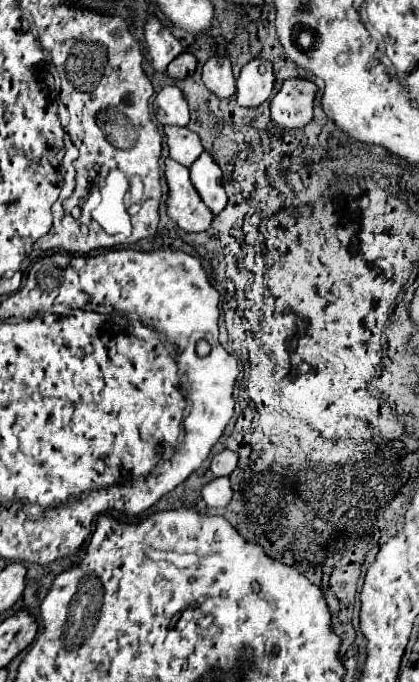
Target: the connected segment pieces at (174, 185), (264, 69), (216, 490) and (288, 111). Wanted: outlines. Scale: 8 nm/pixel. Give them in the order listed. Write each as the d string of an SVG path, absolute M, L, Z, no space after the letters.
M168 157L164 175L168 181L168 217L188 233L208 231L214 215L194 189L188 167Z
M256 57L248 65L244 65L238 81L236 81L236 99L242 107L258 107L262 105L274 87L272 65L266 59Z
M218 477L218 479L210 481L202 489L202 497L204 497L208 507L226 507L226 505L230 505L230 501L232 501L230 479L228 477Z
M288 79L270 101L270 119L284 129L300 129L312 121L316 85L304 79Z

